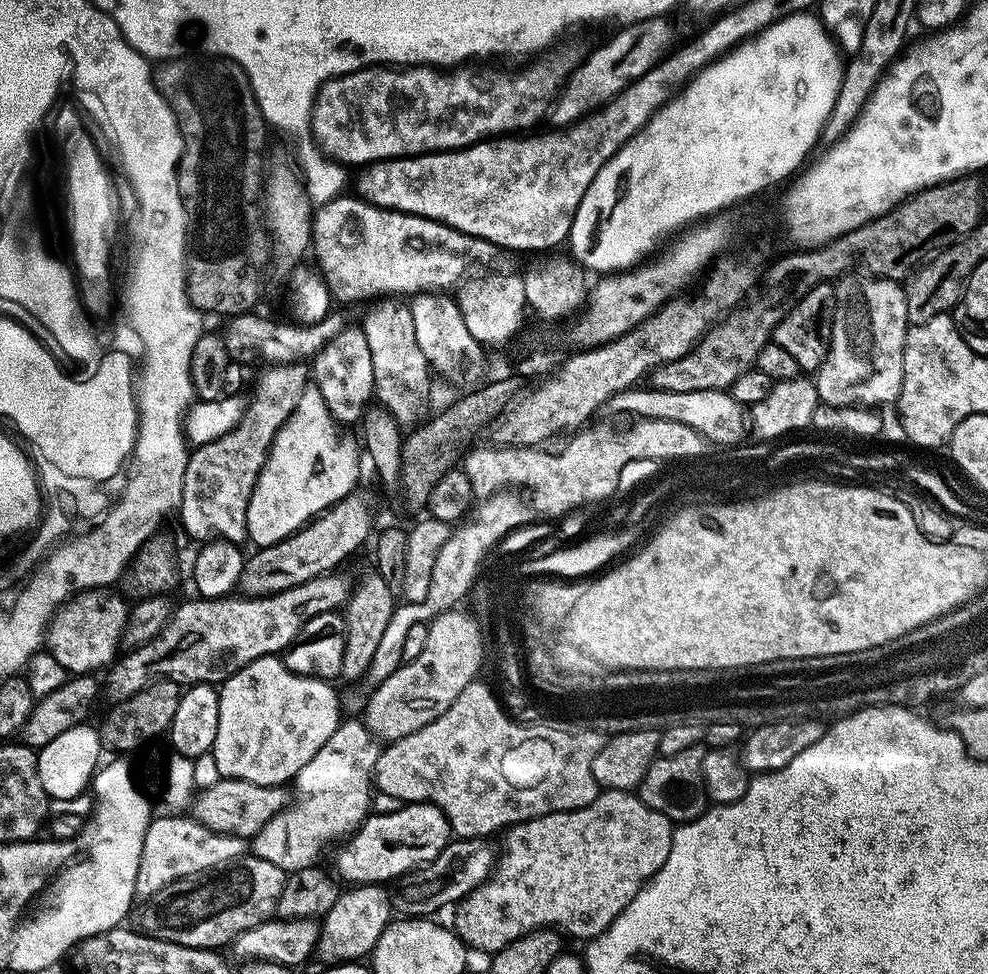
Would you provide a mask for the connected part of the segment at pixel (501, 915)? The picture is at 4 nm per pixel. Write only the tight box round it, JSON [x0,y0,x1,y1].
[454,790,673,954]

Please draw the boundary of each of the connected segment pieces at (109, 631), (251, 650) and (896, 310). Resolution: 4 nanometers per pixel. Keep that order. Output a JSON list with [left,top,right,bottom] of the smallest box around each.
[[46,588,129,675],[107,570,354,700],[814,274,909,408]]

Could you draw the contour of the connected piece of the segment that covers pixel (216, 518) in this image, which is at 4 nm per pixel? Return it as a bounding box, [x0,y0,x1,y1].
[178,363,310,546]

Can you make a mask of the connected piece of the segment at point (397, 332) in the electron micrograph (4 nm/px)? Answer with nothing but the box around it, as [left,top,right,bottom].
[362,301,433,430]

